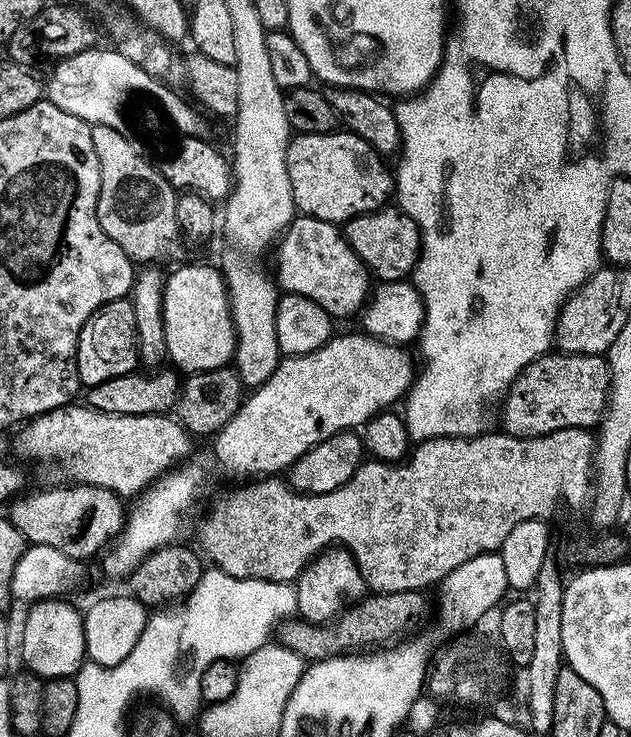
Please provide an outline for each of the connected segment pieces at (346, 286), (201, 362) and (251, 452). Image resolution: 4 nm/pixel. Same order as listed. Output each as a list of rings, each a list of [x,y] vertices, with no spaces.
[[[297,215],[279,237],[275,252],[274,279],[285,293],[311,300],[332,318],[352,316],[365,307],[370,296],[370,273],[337,225],[313,216]]]
[[[184,264],[172,273],[169,271],[164,281],[161,310],[167,359],[181,373],[219,372],[221,368],[227,368],[233,363],[236,354],[236,327],[232,324],[228,286],[219,267]]]
[[[356,332],[349,336],[333,335],[319,346],[301,351],[304,352],[301,356],[281,359],[274,374],[263,377],[259,387],[252,390],[257,392],[252,392],[249,396],[247,393],[234,418],[230,418],[230,422],[226,422],[226,426],[215,433],[214,440],[224,444],[224,448],[216,452],[217,462],[232,476],[272,478],[287,470],[298,458],[302,458],[306,450],[318,446],[318,442],[339,432],[359,429],[375,414],[391,409],[392,403],[396,399],[399,401],[412,387],[412,356],[407,347],[389,344],[387,340],[371,334],[363,335],[359,336]]]

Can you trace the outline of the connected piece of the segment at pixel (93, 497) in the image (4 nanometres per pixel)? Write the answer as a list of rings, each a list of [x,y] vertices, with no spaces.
[[[76,482],[68,487],[72,488],[48,488],[45,492],[32,492],[29,496],[17,495],[6,515],[28,544],[54,546],[54,550],[62,550],[62,554],[73,558],[99,557],[124,528],[125,501],[112,489],[97,484]]]

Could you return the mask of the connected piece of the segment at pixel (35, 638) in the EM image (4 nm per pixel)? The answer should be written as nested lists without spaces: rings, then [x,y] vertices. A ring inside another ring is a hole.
[[[49,598],[38,600],[31,605],[28,617],[24,620],[24,633],[20,636],[20,656],[24,659],[23,667],[43,678],[45,681],[61,678],[75,677],[81,666],[86,663],[84,646],[84,617],[80,612],[76,613],[68,604],[63,604],[63,599]]]

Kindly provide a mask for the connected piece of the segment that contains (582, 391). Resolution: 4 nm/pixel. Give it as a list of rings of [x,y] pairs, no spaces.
[[[552,350],[539,356],[536,360],[531,360],[518,374],[518,378],[514,378],[514,382],[502,397],[504,405],[500,408],[499,427],[510,436],[521,436],[522,438],[545,436],[554,430],[563,428],[587,429],[588,420],[599,421],[607,395],[608,362],[603,355],[587,356],[586,354]]]

